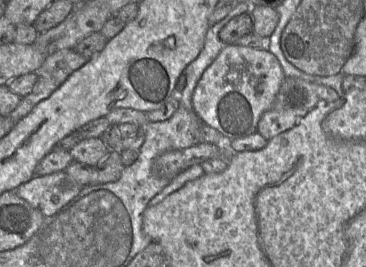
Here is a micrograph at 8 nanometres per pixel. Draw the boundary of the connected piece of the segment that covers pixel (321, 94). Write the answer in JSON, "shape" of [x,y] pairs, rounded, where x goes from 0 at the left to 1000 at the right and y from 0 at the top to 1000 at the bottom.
{"shape":[[[779,288],[743,401],[708,446],[702,494],[730,528],[806,472],[861,401],[926,371],[904,326]]]}

